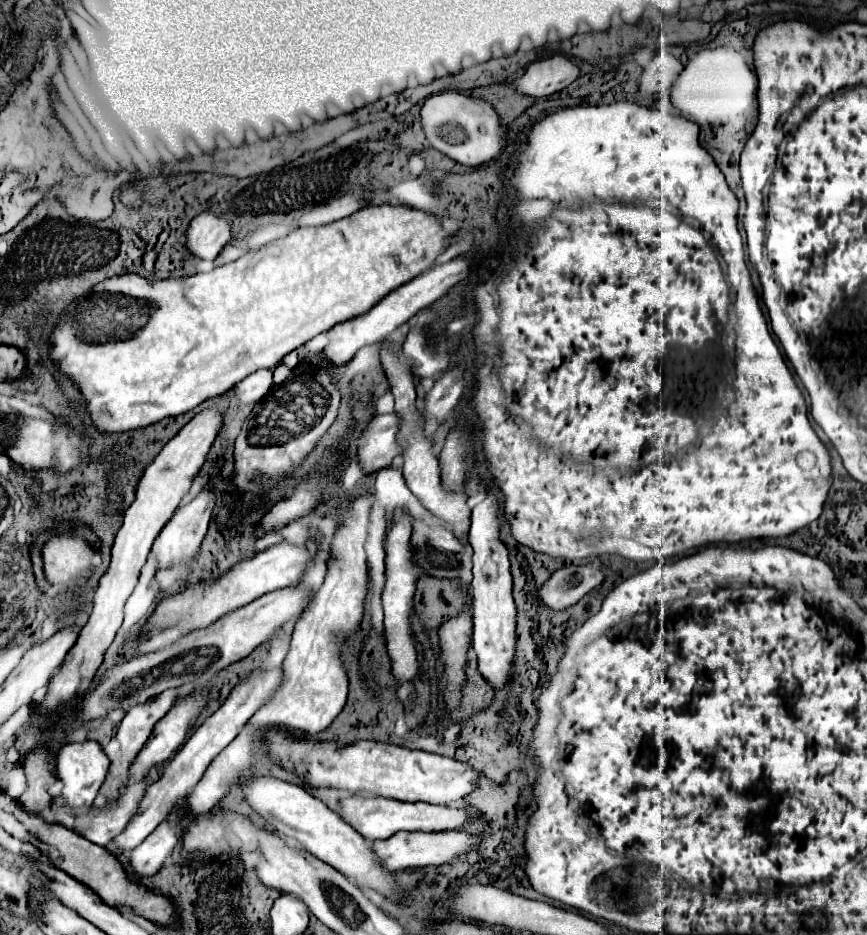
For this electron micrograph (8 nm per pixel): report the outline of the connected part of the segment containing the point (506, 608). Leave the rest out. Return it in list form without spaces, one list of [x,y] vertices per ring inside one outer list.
[[[492,493],[472,509],[472,527],[470,527],[470,545],[474,549],[474,579],[472,579],[472,609],[474,609],[474,641],[472,647],[478,653],[478,669],[484,679],[500,691],[510,677],[510,665],[514,657],[516,643],[516,605],[512,599],[512,575],[510,561],[504,543],[500,541],[498,525],[498,501]]]

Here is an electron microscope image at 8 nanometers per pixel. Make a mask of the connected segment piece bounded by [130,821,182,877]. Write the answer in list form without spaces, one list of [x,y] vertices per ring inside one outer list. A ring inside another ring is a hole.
[[[164,821],[150,833],[140,847],[130,853],[130,865],[136,877],[152,877],[160,871],[164,859],[174,851],[176,843],[182,837],[182,827],[176,821]]]

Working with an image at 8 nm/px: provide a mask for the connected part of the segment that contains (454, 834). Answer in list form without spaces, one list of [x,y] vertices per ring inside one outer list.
[[[400,831],[384,841],[374,841],[372,851],[376,853],[380,865],[386,871],[400,871],[400,869],[414,869],[414,867],[428,867],[428,865],[444,865],[444,863],[450,863],[454,857],[464,855],[478,845],[480,845],[480,837],[470,835],[466,831],[438,831],[438,833]]]

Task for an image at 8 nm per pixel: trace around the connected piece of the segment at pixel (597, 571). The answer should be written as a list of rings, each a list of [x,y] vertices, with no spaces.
[[[566,565],[550,575],[538,589],[538,599],[552,611],[564,611],[576,605],[588,591],[604,579],[600,565]]]

